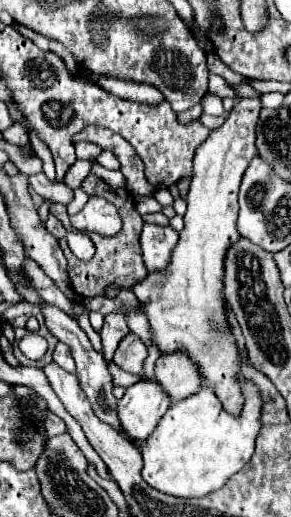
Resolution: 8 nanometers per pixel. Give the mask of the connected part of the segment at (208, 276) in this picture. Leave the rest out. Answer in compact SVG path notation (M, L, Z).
M240 99L234 105L234 109L228 113L222 127L212 131L208 139L204 141L204 153L194 155L194 175L192 175L188 197L186 197L188 211L184 215L184 229L180 231L180 239L178 239L176 247L172 249L170 263L166 269L152 271L142 281L138 281L134 285L134 293L136 293L138 301L144 305L144 313L148 315L148 321L154 331L154 341L160 347L160 351L166 353L166 351L186 349L188 353L192 353L192 357L196 357L196 361L200 361L200 373L204 373L204 377L216 389L216 395L224 403L224 409L228 409L230 413L240 413L242 393L238 387L238 373L240 373L238 359L240 359L240 355L238 355L234 337L226 325L226 315L224 315L224 305L222 305L224 249L228 249L228 245L232 245L232 241L236 241L236 237L240 237L236 231L238 187L240 187L240 181L242 181L242 175L244 175L248 163L256 155L254 127L256 127L256 117L258 117L260 109L262 109L260 101Z

